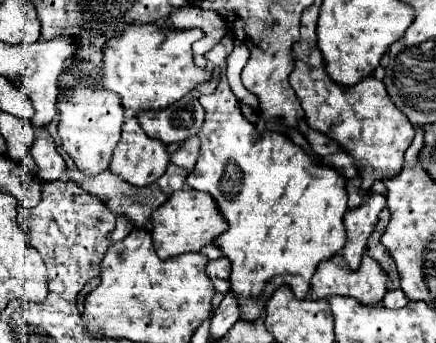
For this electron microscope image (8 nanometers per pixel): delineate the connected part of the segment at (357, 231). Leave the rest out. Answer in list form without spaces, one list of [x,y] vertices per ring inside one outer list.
[[[373,193],[363,205],[357,209],[349,209],[343,217],[343,225],[347,231],[347,243],[343,247],[343,257],[349,263],[349,267],[355,271],[361,263],[361,257],[365,253],[365,243],[369,235],[375,229],[375,223],[379,221],[379,211],[387,205],[387,199],[379,193]]]

